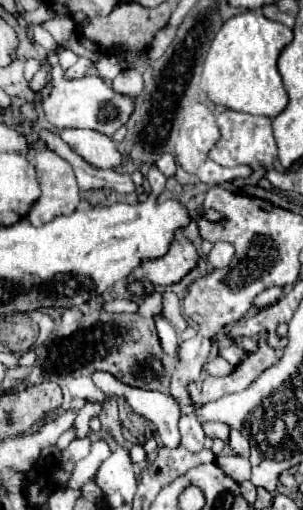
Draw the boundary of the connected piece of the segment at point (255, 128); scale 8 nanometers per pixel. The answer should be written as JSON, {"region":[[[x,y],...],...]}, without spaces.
{"region":[[[225,110],[217,116],[217,124],[221,130],[221,140],[209,152],[209,158],[215,160],[217,164],[221,164],[221,166],[247,164],[251,168],[261,168],[267,162],[273,162],[277,158],[277,146],[275,146],[273,132],[271,132],[271,118]]]}

